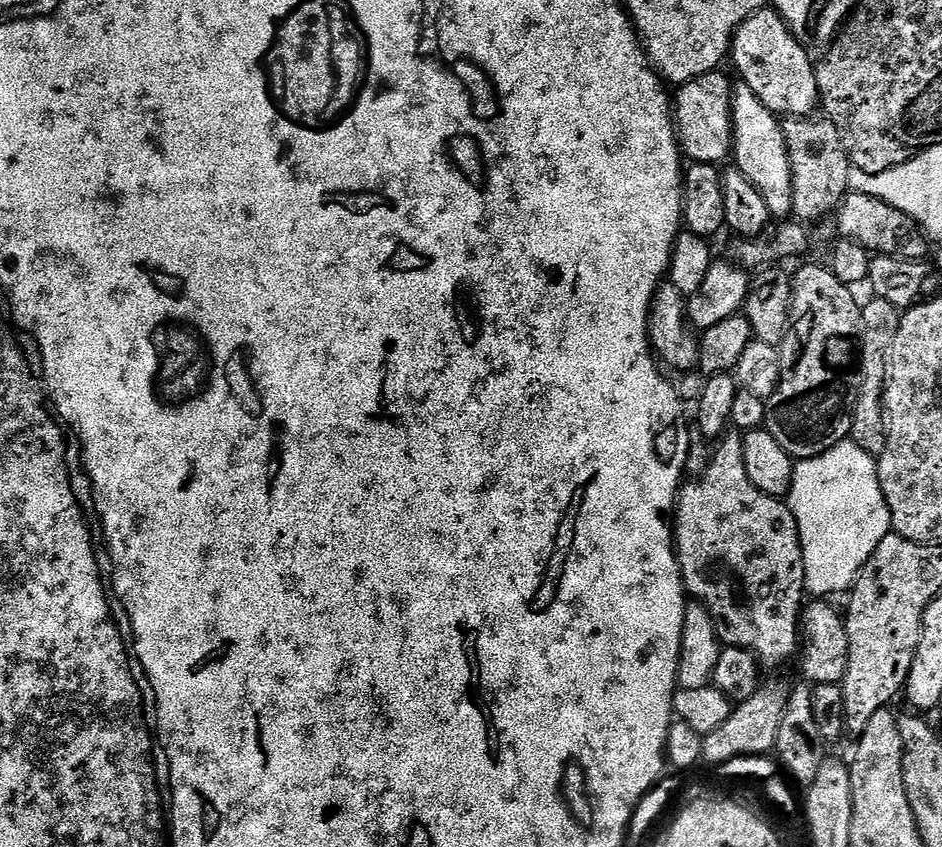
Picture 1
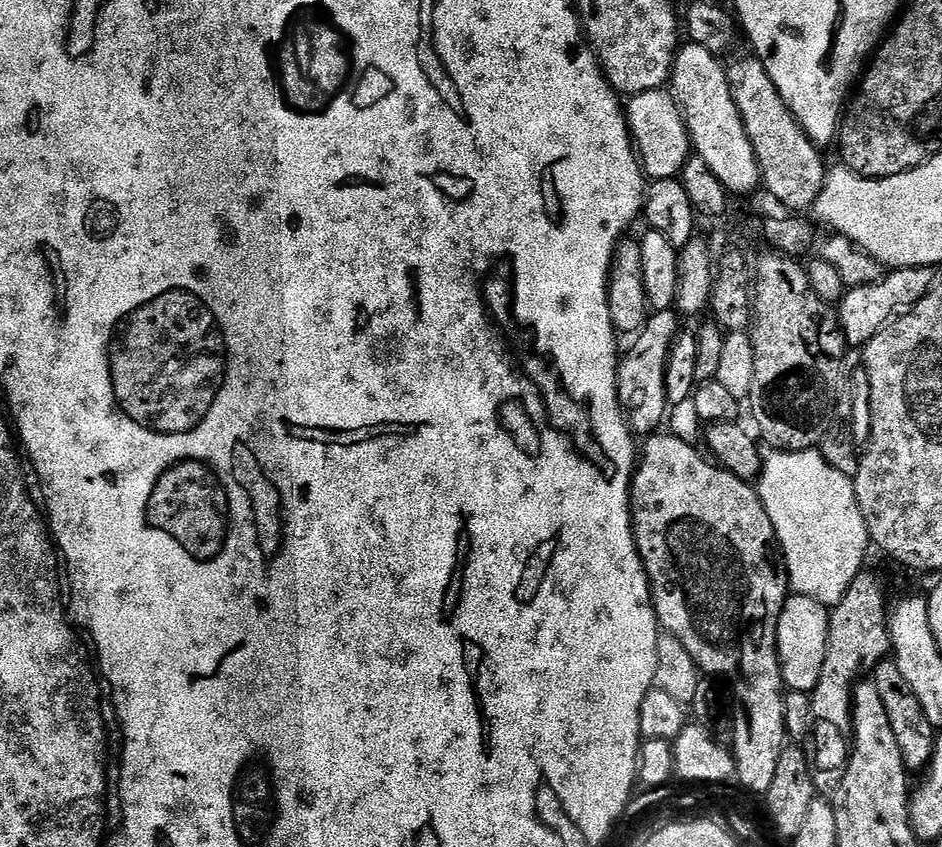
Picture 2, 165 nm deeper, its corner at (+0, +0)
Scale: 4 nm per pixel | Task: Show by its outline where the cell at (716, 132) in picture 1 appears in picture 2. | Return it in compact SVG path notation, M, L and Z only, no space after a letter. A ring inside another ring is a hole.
M655 88L637 92L627 101L628 132L632 135L632 146L640 167L649 181L671 180L679 177L693 151L684 115L671 91Z

